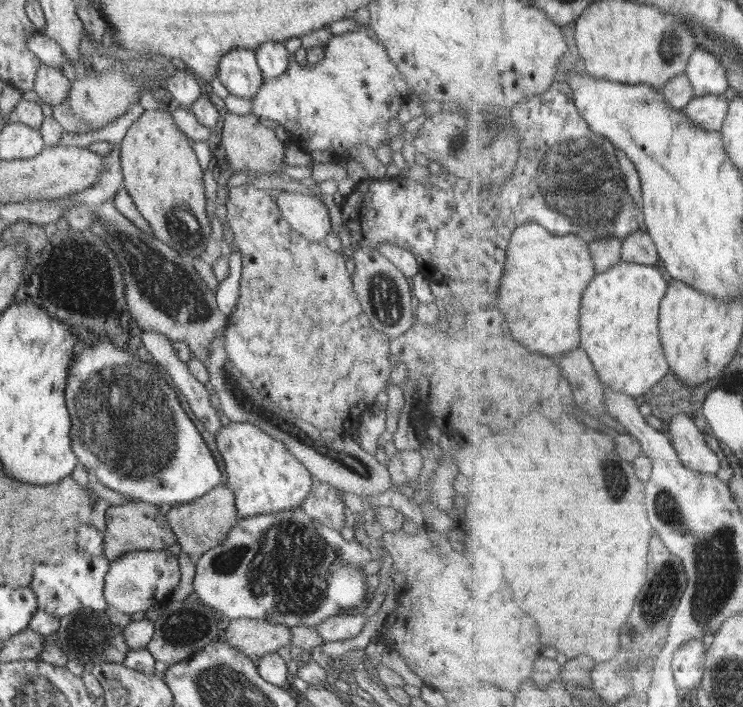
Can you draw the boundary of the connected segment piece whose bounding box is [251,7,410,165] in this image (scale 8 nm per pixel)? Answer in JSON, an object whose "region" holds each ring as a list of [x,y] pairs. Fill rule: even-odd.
{"region":[[[366,7],[356,10],[350,17],[363,26],[357,26],[355,30],[347,31],[342,36],[328,38],[328,44],[323,47],[324,58],[320,58],[317,64],[309,62],[308,66],[302,66],[296,61],[289,64],[285,74],[276,79],[265,80],[252,99],[251,113],[257,117],[268,117],[284,126],[290,134],[290,140],[305,151],[332,150],[335,160],[344,165],[354,163],[354,160],[346,159],[350,154],[356,154],[356,148],[360,148],[362,144],[375,151],[389,143],[391,137],[386,126],[397,118],[398,112],[409,98],[410,88],[387,54],[387,49],[368,26],[370,15]]]}

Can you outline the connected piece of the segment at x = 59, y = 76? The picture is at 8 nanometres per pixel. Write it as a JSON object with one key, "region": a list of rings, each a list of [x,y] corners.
{"region":[[[42,64],[34,81],[33,90],[42,102],[54,107],[61,104],[68,96],[71,81],[71,76],[67,72]]]}

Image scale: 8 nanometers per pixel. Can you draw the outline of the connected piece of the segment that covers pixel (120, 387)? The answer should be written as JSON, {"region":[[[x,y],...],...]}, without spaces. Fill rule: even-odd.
{"region":[[[104,337],[102,344],[84,344],[76,349],[64,399],[72,422],[72,450],[89,473],[124,498],[174,507],[204,496],[221,484],[222,474],[194,422],[182,409],[177,390],[158,378],[154,368],[162,376],[154,363],[140,360]]]}

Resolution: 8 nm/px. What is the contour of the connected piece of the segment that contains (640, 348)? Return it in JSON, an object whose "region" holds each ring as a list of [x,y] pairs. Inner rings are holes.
{"region":[[[624,260],[608,271],[600,271],[595,280],[588,288],[586,300],[583,302],[583,347],[590,353],[605,382],[612,384],[616,390],[635,397],[648,395],[673,370],[668,352],[664,350],[661,328],[662,304],[671,289],[671,282],[666,280],[659,265]]]}

